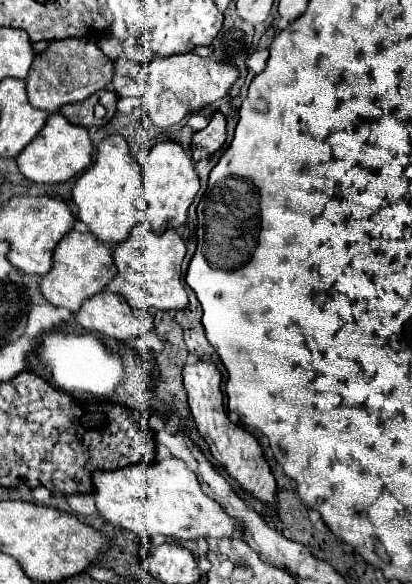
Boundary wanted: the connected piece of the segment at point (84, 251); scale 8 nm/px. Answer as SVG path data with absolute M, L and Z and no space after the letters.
M70 231L58 243L54 251L54 267L50 269L50 273L42 277L40 291L44 299L48 299L54 307L64 307L70 313L76 313L88 297L104 291L114 277L116 277L116 265L112 261L110 247L96 241L96 237L92 237L90 231L86 233Z

